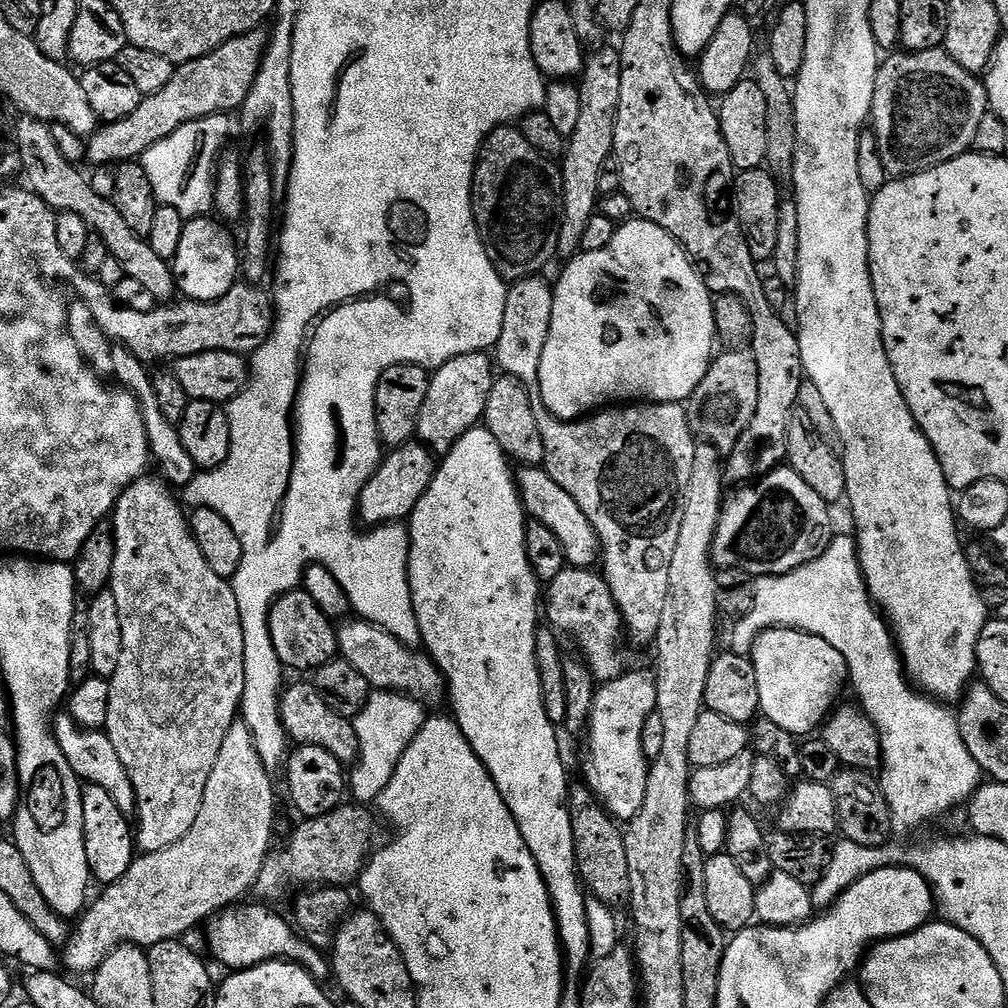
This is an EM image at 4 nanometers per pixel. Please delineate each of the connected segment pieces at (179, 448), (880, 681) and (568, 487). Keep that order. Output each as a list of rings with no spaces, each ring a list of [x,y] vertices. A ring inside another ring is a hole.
[[[122,346],[113,347],[112,354],[114,356],[115,383],[131,392],[142,405],[144,425],[148,435],[148,450],[151,459],[155,463],[156,460],[160,463],[161,473],[159,472],[159,475],[172,486],[188,484],[198,471],[196,463],[190,458],[190,454],[186,454],[186,446],[182,446],[179,427],[166,422],[166,418],[162,415],[162,410],[158,410],[158,398],[152,385],[153,377],[151,375],[148,376],[149,369],[138,358],[134,358],[134,354],[130,354],[130,350],[126,350]]]
[[[837,535],[833,539],[832,545],[821,554],[817,560],[810,562],[806,566],[802,566],[793,572],[787,572],[784,576],[761,576],[755,581],[756,593],[754,594],[754,604],[744,616],[739,617],[735,621],[736,624],[732,628],[732,644],[730,651],[739,656],[751,657],[752,646],[756,642],[756,637],[768,628],[797,628],[799,632],[809,632],[812,636],[822,638],[826,642],[830,642],[830,646],[834,646],[834,650],[838,650],[838,654],[842,654],[842,658],[848,664],[848,680],[850,688],[856,691],[855,699],[858,701],[859,707],[863,708],[864,713],[870,718],[872,725],[876,727],[876,733],[880,739],[880,766],[878,769],[878,779],[880,781],[880,789],[886,798],[886,802],[892,807],[892,822],[897,829],[912,828],[915,824],[920,824],[923,820],[928,820],[931,816],[936,816],[939,812],[947,810],[951,804],[967,801],[972,793],[980,787],[982,783],[982,773],[978,762],[974,762],[974,758],[970,758],[970,750],[966,750],[966,746],[962,742],[962,734],[960,733],[960,721],[954,715],[951,707],[945,706],[941,701],[917,690],[912,681],[909,680],[907,672],[904,671],[904,661],[900,659],[899,652],[896,651],[896,641],[892,635],[891,627],[883,615],[878,611],[872,602],[872,595],[868,593],[868,587],[864,581],[864,575],[860,569],[860,556],[856,552],[856,541],[851,535]]]
[[[543,275],[527,276],[524,280],[517,280],[509,287],[506,294],[506,310],[502,314],[502,334],[498,334],[498,342],[494,349],[494,360],[499,371],[505,376],[518,378],[522,386],[526,386],[526,395],[530,398],[530,407],[534,409],[534,419],[538,421],[538,431],[542,433],[542,446],[544,447],[545,472],[578,502],[582,514],[590,518],[590,526],[594,526],[596,536],[600,540],[600,555],[602,557],[602,575],[608,584],[610,594],[620,611],[620,617],[624,619],[624,627],[627,635],[632,636],[638,643],[644,644],[655,641],[658,622],[662,622],[662,609],[668,597],[670,586],[670,558],[674,558],[674,545],[678,542],[678,530],[682,530],[682,510],[686,506],[686,486],[690,486],[690,474],[694,470],[694,458],[696,457],[697,437],[693,436],[688,427],[688,409],[683,403],[679,404],[654,404],[651,402],[632,402],[627,406],[609,406],[603,410],[597,410],[579,420],[560,420],[542,402],[542,390],[540,389],[540,363],[542,362],[542,350],[546,346],[546,338],[550,334],[550,318],[554,314],[554,298],[552,297],[553,285],[544,281]]]

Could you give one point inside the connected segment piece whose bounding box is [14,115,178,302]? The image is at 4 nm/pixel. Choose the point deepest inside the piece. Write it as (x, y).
(59, 183)

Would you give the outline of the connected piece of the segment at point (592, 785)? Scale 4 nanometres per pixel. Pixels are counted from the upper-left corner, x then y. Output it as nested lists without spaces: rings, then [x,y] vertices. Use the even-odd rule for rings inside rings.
[[[625,671],[616,680],[601,683],[596,689],[594,706],[590,710],[586,737],[588,736],[588,757],[584,760],[583,783],[597,796],[608,815],[617,822],[627,822],[642,810],[642,798],[646,798],[646,778],[650,761],[642,750],[642,730],[646,718],[656,711],[656,678],[651,671]]]

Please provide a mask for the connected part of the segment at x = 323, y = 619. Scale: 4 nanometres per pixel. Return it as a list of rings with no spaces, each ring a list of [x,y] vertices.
[[[303,590],[287,592],[278,597],[268,615],[268,625],[270,626],[270,642],[274,642],[274,651],[278,653],[278,658],[283,662],[285,669],[309,668],[315,670],[326,666],[331,660],[337,659],[340,647],[336,638],[337,625],[328,619],[322,610],[318,610],[314,598],[306,594]]]

